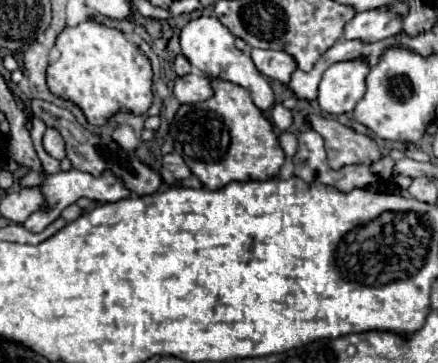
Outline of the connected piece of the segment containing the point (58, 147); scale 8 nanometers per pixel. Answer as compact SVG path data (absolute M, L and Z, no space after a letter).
M46 129L42 143L44 143L44 151L46 151L48 155L52 155L54 159L60 161L60 159L66 157L66 151L64 151L64 139L60 139L60 133L58 133L56 129Z

